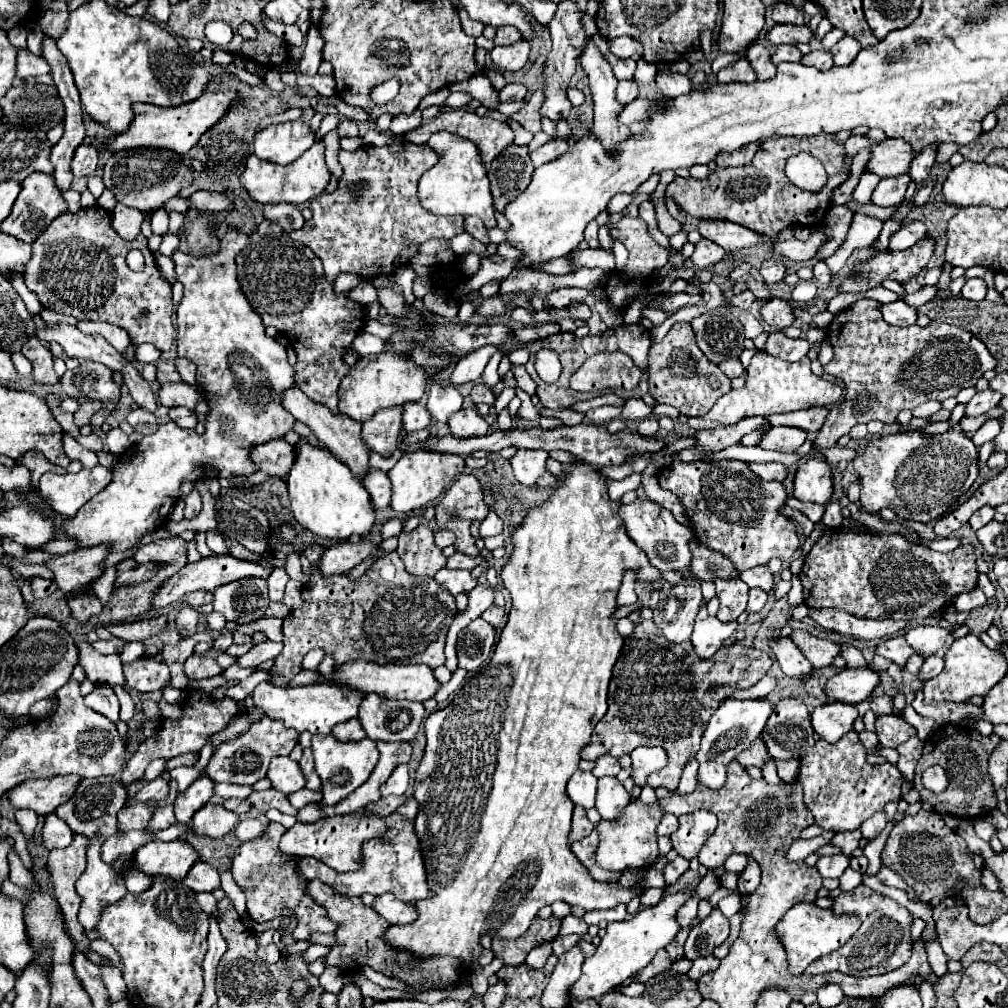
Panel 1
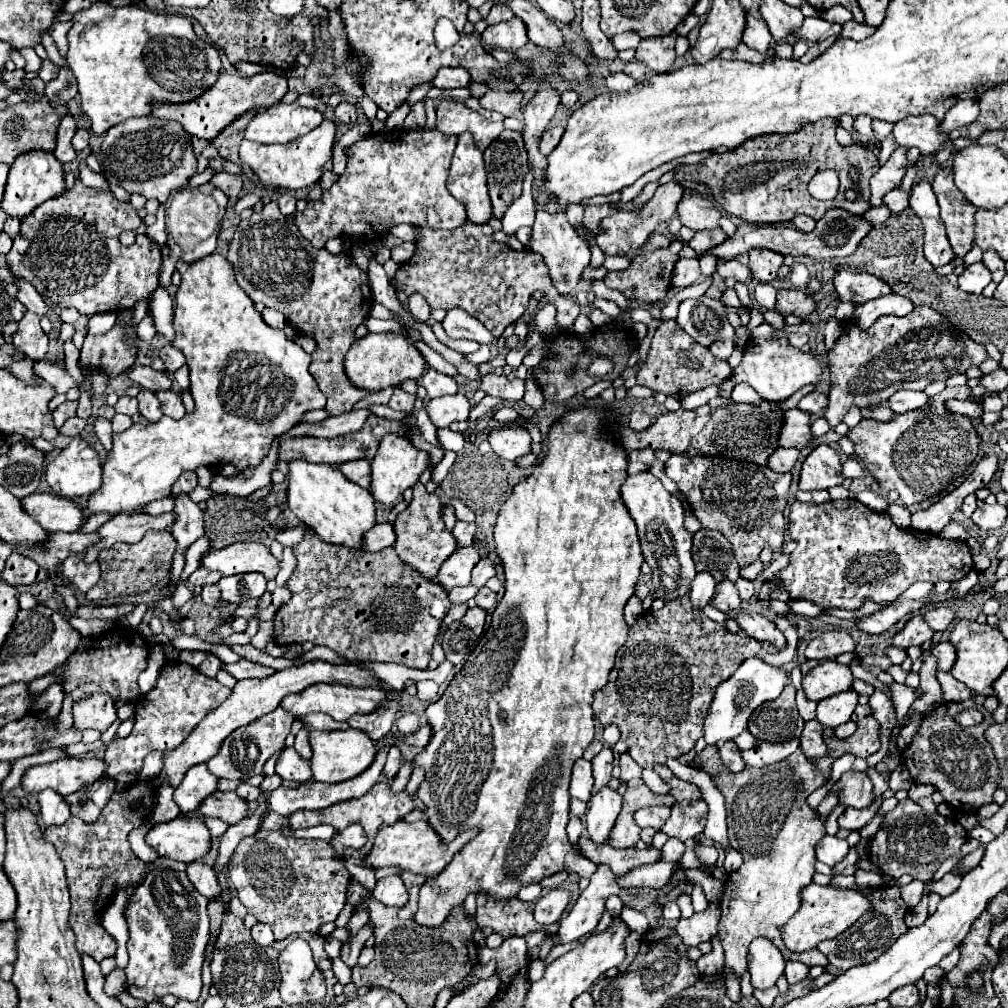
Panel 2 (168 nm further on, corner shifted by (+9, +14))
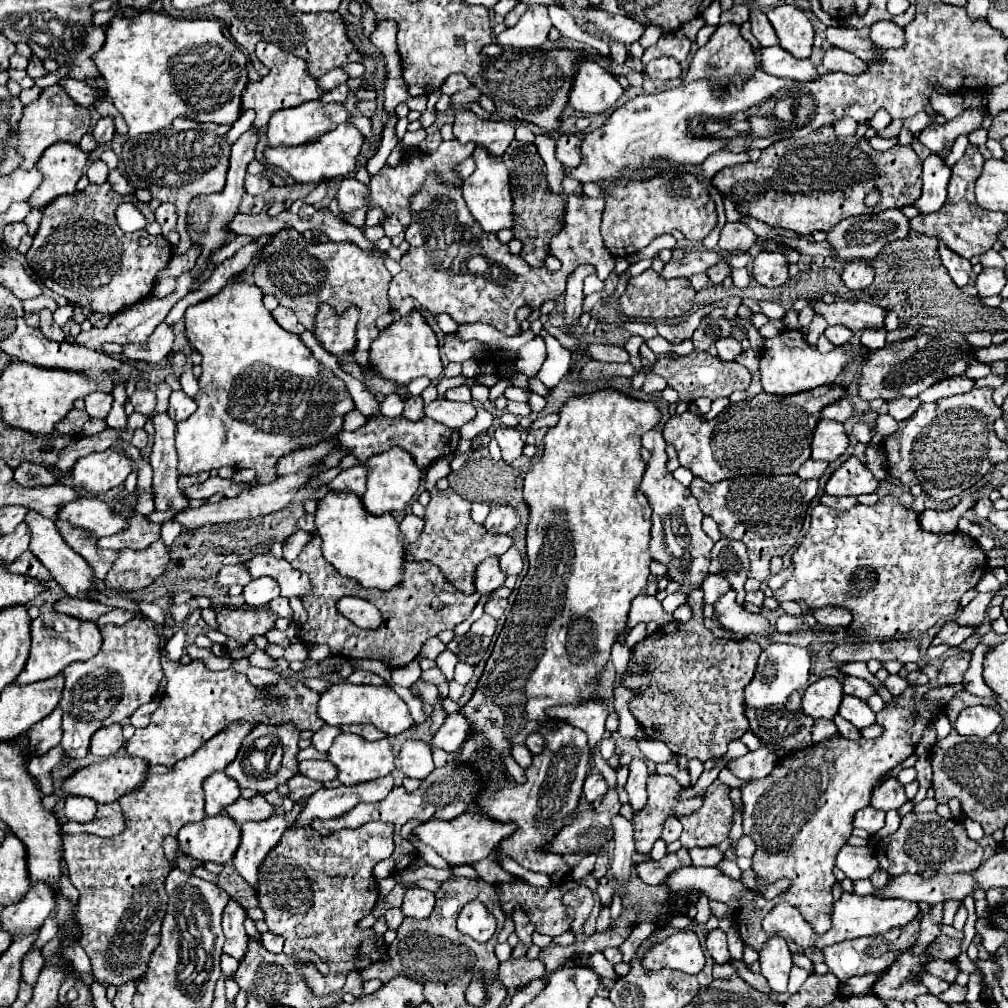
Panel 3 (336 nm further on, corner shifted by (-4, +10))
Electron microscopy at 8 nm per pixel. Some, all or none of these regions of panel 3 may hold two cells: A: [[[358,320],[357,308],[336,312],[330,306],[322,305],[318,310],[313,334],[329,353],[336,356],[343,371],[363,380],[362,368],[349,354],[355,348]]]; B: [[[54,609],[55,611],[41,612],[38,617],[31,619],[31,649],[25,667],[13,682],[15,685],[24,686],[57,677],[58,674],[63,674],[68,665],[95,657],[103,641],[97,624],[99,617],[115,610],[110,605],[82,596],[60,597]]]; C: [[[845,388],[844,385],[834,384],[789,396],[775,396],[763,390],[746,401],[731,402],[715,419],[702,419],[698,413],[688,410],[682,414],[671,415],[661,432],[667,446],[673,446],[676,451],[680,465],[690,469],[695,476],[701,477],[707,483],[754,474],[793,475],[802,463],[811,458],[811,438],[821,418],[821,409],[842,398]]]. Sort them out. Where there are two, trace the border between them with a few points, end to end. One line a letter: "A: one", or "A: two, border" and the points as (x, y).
A: one
B: two, border (55, 611), (70, 614), (82, 620), (96, 622)
C: one

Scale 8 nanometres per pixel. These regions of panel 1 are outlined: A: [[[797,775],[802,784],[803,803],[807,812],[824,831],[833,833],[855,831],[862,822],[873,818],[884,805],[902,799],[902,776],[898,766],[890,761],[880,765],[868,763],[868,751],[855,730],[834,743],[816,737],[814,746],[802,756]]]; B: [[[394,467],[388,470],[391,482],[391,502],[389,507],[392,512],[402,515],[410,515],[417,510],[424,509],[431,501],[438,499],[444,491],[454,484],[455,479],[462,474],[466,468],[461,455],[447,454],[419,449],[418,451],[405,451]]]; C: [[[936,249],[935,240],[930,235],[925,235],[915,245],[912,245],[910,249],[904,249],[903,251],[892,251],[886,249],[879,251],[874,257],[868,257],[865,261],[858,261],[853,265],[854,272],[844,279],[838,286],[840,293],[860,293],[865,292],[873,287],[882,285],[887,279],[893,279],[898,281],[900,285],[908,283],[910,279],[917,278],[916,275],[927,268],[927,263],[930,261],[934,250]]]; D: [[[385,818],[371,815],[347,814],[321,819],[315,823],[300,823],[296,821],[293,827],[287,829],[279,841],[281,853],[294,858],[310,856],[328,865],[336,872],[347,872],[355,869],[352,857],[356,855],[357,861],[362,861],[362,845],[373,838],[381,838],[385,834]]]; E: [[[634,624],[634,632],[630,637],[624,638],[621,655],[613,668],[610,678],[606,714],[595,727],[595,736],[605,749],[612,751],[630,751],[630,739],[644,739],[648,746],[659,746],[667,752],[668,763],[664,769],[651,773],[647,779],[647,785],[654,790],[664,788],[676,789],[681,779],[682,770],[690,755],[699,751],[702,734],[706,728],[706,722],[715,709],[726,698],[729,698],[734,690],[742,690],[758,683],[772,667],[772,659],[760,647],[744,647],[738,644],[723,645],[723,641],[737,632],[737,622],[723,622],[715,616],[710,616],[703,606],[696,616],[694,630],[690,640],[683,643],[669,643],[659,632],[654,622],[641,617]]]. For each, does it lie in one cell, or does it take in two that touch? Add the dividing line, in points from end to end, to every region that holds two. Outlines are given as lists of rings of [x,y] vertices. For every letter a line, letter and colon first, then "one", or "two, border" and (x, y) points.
A: one
B: one
C: one
D: one
E: two, border (689, 640), (693, 651), (700, 658), (708, 658), (722, 647)

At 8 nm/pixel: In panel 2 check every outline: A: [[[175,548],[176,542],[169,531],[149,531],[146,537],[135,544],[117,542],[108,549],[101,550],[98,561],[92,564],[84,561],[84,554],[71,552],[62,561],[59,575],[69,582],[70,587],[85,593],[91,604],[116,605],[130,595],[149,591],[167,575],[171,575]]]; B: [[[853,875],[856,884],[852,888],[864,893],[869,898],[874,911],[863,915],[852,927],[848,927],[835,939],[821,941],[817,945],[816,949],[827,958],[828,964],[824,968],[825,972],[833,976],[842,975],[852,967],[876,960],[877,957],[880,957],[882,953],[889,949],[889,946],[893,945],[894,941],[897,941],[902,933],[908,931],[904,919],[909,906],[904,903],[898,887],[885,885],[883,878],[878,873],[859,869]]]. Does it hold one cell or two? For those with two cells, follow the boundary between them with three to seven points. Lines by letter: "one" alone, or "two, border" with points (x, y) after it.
A: two, border (98, 561), (99, 577), (96, 583), (85, 593)
B: two, border (855, 884), (869, 887), (883, 884)

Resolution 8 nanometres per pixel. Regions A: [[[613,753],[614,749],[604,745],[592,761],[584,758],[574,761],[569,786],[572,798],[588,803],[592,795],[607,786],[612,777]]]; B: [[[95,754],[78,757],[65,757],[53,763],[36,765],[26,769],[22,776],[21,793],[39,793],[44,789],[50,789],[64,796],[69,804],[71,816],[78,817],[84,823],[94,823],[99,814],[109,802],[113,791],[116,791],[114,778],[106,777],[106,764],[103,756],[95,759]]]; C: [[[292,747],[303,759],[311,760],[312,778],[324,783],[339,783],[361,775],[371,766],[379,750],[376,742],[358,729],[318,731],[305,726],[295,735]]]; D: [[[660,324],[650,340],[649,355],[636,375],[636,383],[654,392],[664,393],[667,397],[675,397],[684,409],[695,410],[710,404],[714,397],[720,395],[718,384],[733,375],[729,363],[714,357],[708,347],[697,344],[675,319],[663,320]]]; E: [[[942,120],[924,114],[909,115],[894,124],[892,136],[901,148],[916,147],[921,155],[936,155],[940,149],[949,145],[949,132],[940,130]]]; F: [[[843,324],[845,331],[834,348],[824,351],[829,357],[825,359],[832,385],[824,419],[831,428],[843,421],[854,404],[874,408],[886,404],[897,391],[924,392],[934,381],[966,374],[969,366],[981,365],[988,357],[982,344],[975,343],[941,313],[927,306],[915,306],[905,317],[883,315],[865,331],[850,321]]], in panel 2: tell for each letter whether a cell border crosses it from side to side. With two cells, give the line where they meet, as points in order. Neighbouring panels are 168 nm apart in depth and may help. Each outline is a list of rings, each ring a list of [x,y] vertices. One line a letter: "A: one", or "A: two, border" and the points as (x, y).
A: two, border (590, 762), (593, 775), (592, 794)
B: two, border (105, 776), (102, 775), (90, 785), (64, 796)
C: two, border (309, 730), (309, 745), (310, 759)
D: two, border (717, 386), (711, 385), (694, 390), (680, 401)
E: one
F: one

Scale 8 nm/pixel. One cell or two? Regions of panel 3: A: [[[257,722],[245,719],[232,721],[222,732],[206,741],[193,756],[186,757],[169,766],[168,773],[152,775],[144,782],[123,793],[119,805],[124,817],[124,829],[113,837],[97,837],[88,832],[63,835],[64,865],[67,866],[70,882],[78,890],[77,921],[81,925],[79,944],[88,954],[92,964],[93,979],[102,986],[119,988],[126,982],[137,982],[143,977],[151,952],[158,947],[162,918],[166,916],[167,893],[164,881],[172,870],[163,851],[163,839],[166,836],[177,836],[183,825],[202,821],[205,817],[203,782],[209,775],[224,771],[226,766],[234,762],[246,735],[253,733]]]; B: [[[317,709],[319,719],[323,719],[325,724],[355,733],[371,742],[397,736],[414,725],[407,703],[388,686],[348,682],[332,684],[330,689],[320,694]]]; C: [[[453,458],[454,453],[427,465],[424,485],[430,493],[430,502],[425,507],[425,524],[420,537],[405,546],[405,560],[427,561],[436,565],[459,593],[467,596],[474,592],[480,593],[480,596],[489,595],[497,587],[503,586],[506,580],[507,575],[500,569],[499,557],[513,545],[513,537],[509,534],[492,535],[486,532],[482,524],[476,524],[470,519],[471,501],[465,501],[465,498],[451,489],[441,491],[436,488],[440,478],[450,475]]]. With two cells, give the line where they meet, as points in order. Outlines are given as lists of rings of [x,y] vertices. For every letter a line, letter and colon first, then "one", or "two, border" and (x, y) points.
A: one
B: two, border (344, 729), (347, 725), (354, 723), (370, 723), (385, 732), (389, 737)
C: two, border (498, 558), (493, 555), (488, 556), (473, 570), (472, 582), (476, 591)

